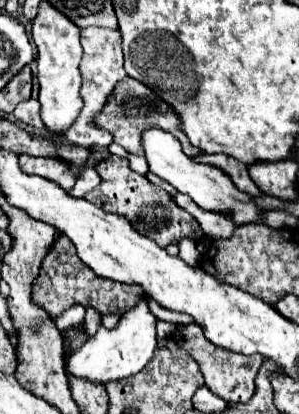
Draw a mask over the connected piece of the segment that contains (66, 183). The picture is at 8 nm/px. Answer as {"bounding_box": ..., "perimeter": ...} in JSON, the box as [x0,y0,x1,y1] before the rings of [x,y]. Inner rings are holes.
{"bounding_box":[19,155,75,191],"perimeter":[[[19,155],[19,167],[27,175],[39,175],[43,179],[49,179],[57,185],[61,185],[65,191],[69,191],[75,183],[75,175],[71,173],[69,165],[57,157],[31,157],[31,155]]]}

